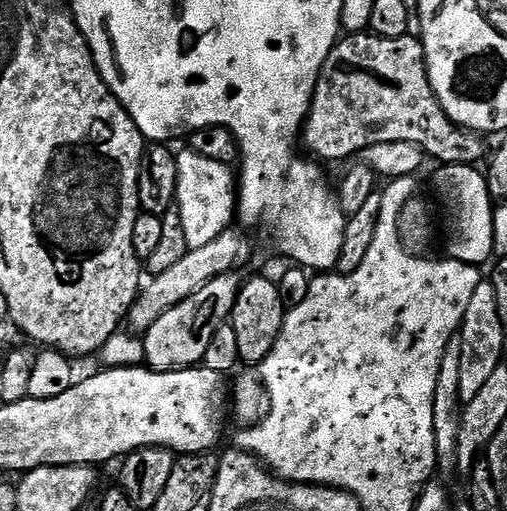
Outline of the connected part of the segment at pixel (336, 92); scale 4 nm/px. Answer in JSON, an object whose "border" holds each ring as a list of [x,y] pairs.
{"border":[[[364,32],[338,40],[317,77],[313,101],[309,104],[309,115],[303,126],[304,148],[306,145],[314,153],[310,154],[322,162],[341,161],[344,157],[355,156],[357,152],[358,156],[375,143],[415,143],[422,153],[432,160],[434,157],[441,165],[476,166],[481,157],[481,141],[478,134],[456,125],[443,111],[429,82],[425,48],[413,35],[387,39]]]}

